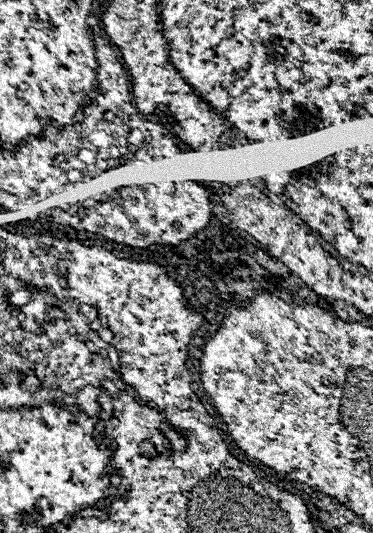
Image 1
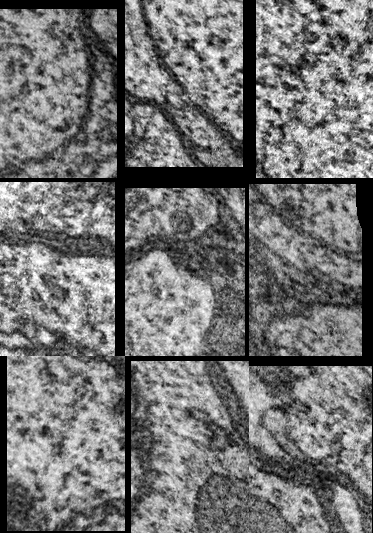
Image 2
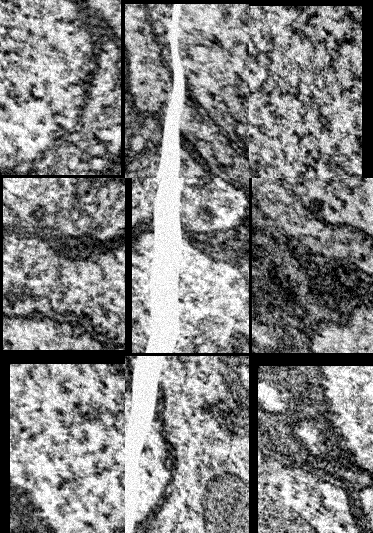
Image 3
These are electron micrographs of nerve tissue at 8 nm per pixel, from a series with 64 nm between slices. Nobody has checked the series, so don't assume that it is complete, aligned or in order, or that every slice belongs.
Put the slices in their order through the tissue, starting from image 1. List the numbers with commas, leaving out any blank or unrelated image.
1, 2, 3

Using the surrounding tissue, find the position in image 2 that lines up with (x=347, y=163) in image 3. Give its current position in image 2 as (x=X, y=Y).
(x=355, y=156)

